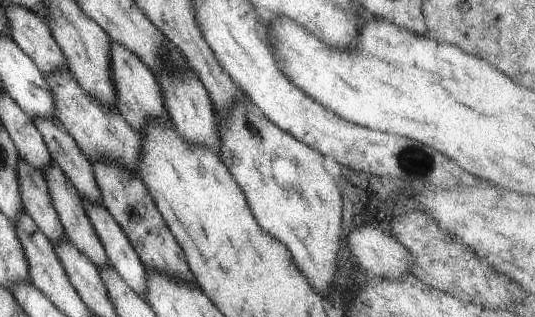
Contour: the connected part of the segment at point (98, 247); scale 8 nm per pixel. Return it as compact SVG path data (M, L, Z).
M51 161L50 166L44 171L44 179L50 193L51 201L61 222L64 235L71 240L71 243L73 243L83 255L87 256L89 261L94 263L97 269L109 266L100 239L97 237L91 222L87 219L80 195L69 179L67 179L67 176L62 174L61 168L55 162Z

